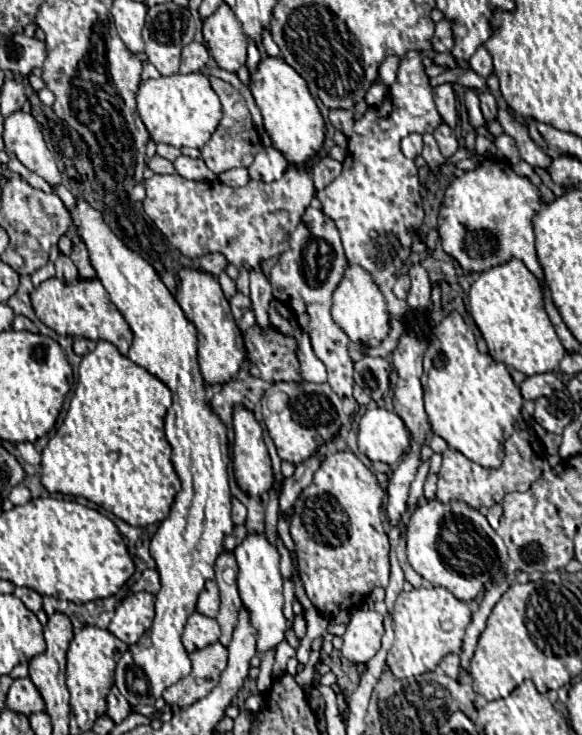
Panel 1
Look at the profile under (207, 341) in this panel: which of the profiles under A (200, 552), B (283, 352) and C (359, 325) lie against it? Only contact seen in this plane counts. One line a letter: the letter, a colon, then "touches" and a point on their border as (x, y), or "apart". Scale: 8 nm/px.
A: touches (196, 337)
B: touches (243, 344)
C: apart

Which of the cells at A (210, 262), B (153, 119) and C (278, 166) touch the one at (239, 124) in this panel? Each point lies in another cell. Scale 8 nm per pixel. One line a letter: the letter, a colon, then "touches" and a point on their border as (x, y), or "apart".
A: apart
B: touches (221, 111)
C: touches (254, 158)

